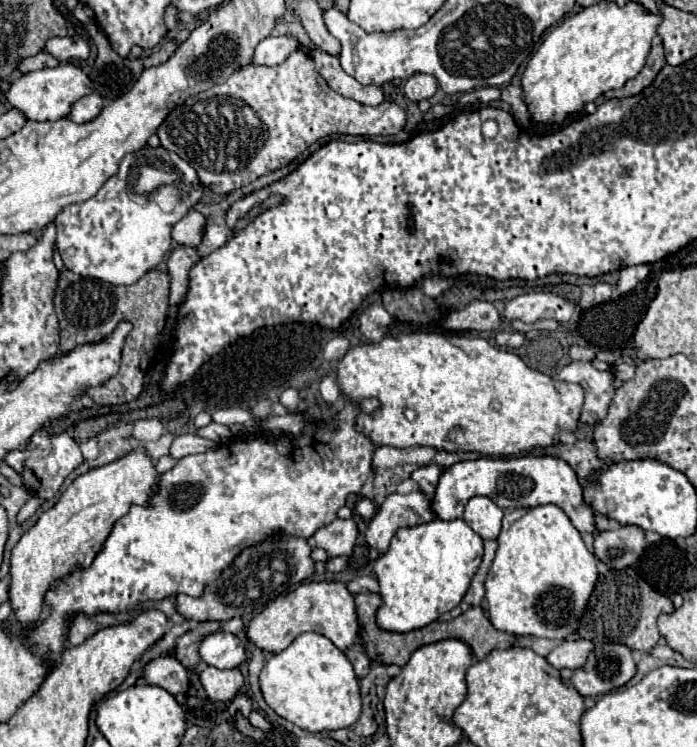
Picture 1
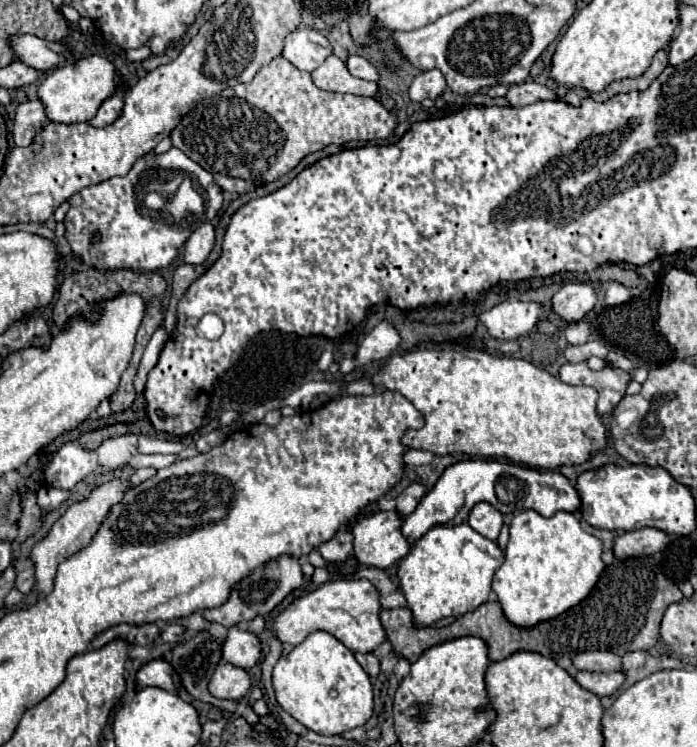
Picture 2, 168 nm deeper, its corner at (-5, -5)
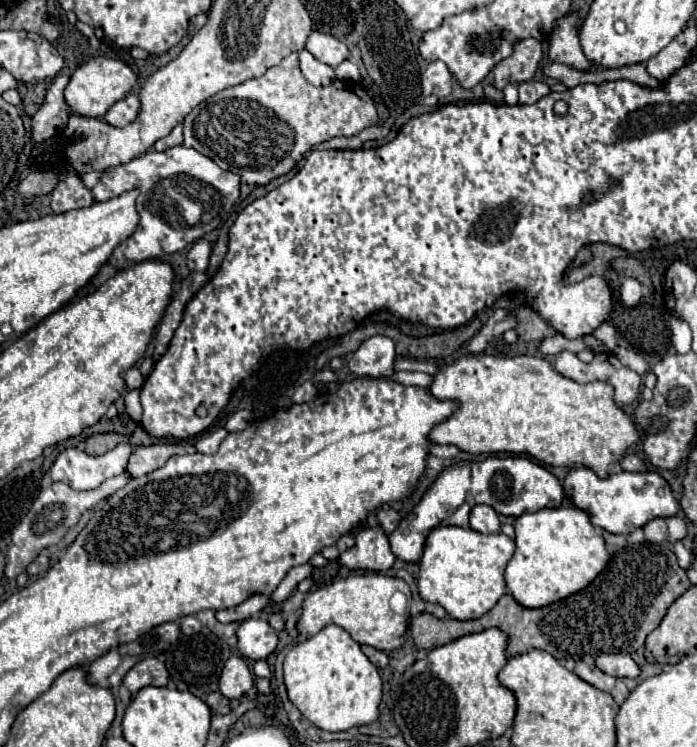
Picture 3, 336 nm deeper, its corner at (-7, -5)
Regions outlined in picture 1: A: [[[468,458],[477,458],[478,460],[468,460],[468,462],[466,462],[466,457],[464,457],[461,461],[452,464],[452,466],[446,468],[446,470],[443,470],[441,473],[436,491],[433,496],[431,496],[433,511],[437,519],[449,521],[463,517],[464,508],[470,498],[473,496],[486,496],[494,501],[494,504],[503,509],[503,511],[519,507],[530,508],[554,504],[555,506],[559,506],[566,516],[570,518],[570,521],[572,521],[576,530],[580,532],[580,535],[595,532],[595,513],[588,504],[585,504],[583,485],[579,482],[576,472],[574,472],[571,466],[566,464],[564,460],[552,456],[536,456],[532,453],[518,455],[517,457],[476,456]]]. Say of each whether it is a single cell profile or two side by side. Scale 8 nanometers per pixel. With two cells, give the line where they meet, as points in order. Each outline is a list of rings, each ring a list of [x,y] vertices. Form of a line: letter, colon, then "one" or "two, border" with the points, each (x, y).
A: one

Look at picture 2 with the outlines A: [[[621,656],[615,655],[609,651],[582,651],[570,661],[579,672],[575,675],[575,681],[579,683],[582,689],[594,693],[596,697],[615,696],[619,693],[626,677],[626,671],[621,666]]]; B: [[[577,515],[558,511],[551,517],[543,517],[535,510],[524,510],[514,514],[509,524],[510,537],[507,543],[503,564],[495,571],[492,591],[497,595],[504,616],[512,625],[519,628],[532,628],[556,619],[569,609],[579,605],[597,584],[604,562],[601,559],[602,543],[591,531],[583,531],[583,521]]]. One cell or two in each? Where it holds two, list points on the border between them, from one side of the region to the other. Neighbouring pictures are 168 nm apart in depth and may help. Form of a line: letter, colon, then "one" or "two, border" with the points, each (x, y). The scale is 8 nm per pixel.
A: two, border (620, 668), (612, 669), (609, 672), (579, 671)
B: one

